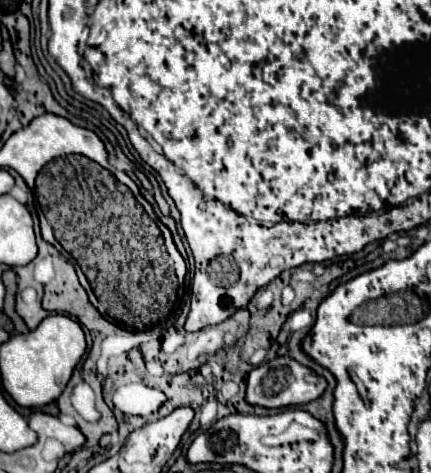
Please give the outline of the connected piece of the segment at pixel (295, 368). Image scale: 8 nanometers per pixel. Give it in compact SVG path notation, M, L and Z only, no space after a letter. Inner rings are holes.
M275 357L275 359L255 367L249 373L249 379L247 379L247 403L269 407L269 409L289 407L289 405L303 405L303 403L309 403L309 401L321 397L325 387L327 387L325 377L319 377L309 367L297 363L291 357Z

